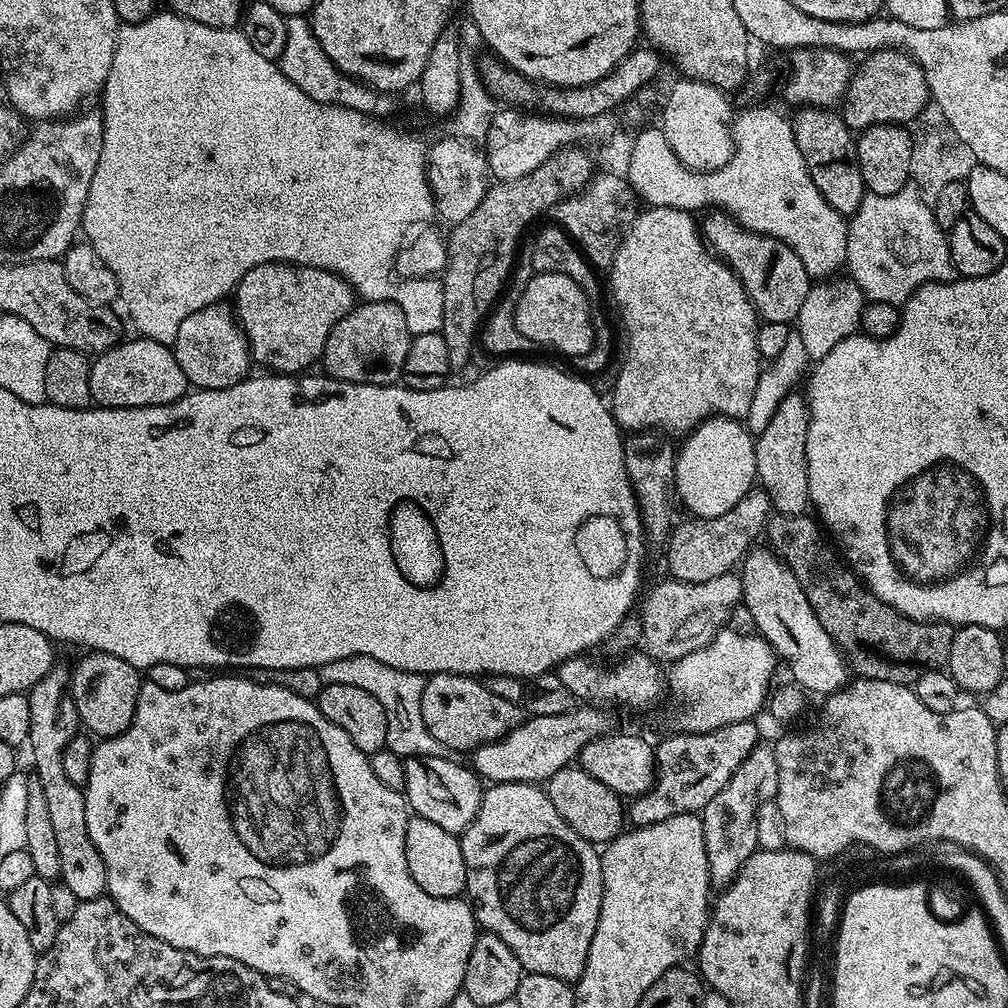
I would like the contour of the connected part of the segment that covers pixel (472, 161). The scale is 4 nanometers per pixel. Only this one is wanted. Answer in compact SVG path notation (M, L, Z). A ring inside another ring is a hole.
M456 136L449 137L429 147L425 157L425 172L439 219L459 224L483 205L490 187L490 173L485 153Z

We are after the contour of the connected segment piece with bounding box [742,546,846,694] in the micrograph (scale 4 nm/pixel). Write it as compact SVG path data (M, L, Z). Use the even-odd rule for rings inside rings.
M753 547L742 561L742 604L748 607L752 620L756 623L755 631L763 636L772 645L776 654L788 662L788 668L792 671L791 678L801 689L812 692L824 692L831 694L837 689L843 688L846 683L844 677L844 660L841 649L826 634L822 622L818 622L818 614L814 614L814 606L806 598L802 586L796 575L788 568L783 559L771 547Z

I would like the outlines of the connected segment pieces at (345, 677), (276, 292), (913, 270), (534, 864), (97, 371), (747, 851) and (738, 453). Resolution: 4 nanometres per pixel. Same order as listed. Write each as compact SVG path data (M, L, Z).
M351 656L324 665L322 679L325 684L349 684L362 686L378 702L382 702L382 710L388 715L387 749L401 758L409 756L448 756L450 749L430 730L426 730L426 722L422 722L422 690L426 679L425 673L407 672L388 666L386 662L378 662L378 658L369 656Z
M287 262L254 266L254 270L247 272L236 285L235 296L236 319L244 329L251 359L255 363L257 360L264 367L261 369L271 370L276 374L300 374L311 369L308 367L323 357L324 344L328 341L330 330L354 307L352 287L341 276L324 272L320 268L306 268Z
M905 186L897 194L865 195L856 212L847 221L846 269L848 268L848 271L846 272L869 301L877 300L902 306L915 288L920 288L923 284L953 279L954 269L945 229L938 226L929 201L927 199L924 201L915 190L918 191L915 187Z
M492 784L480 797L480 809L470 826L465 828L460 836L462 846L462 858L466 862L466 874L468 875L467 895L474 905L477 925L484 932L493 932L518 958L521 969L525 973L537 972L538 974L550 974L550 978L562 978L569 982L579 980L584 973L586 958L590 954L590 942L594 938L594 930L598 926L600 907L602 906L602 866L600 865L601 853L589 840L584 840L572 827L554 810L554 802L550 802L547 791L536 784Z
M143 338L135 339L125 339L115 348L107 348L105 352L99 353L91 361L90 394L93 405L102 408L159 408L161 404L182 399L189 391L190 385L186 374L182 374L182 366L178 366L178 358L169 345Z
M761 742L756 749L749 754L738 766L738 770L710 798L710 802L704 807L702 819L704 821L704 837L706 838L706 858L713 885L727 886L732 879L740 873L740 868L758 851L756 844L760 840L760 824L756 821L756 815L764 803L775 801L778 790L778 762L776 761L775 747L766 746Z
M713 416L687 433L684 445L679 445L676 457L675 491L684 499L693 517L709 520L726 514L743 496L753 491L756 478L756 441L753 433L739 419L726 416Z

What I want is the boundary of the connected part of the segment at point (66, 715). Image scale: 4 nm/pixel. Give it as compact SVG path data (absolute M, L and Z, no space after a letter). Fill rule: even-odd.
M53 667L44 673L37 684L27 693L30 702L30 749L36 759L38 782L46 794L46 806L50 806L50 823L58 837L58 854L62 858L60 880L77 901L93 900L105 895L108 886L108 871L102 862L102 854L94 846L86 830L86 806L82 788L67 777L63 768L64 751L78 732L78 717L71 703L66 702L70 688L70 672L66 667Z

